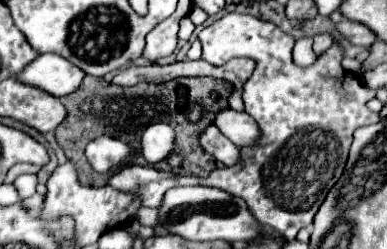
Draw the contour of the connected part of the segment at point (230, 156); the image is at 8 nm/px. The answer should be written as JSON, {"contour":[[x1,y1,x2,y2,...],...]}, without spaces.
{"contour":[[216,126,206,128,206,132,200,136,200,144,206,152,210,152,218,162,226,166,240,162,240,148,232,146,232,142]]}

